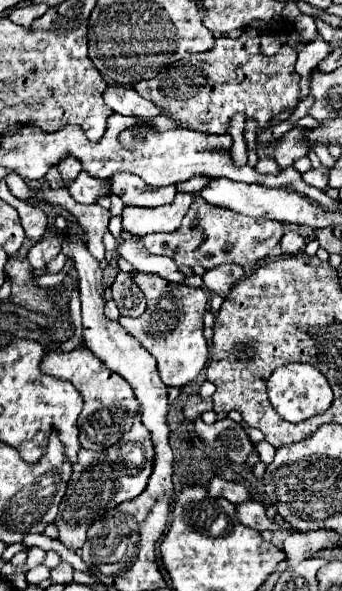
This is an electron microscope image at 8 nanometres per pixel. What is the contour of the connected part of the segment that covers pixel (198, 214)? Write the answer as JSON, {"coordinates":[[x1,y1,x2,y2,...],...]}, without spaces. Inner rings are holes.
{"coordinates":[[194,197,194,203,190,205,182,225,174,233,156,233,156,235,144,235,138,237,142,249,150,255,166,255,178,265,202,265,204,269,210,269,214,265,234,261,238,265,244,265,246,261,258,261,264,259,280,241,284,235,284,227,278,221,270,219,254,219,246,215,238,215,234,211,218,209,214,205,206,205,202,197]]}

